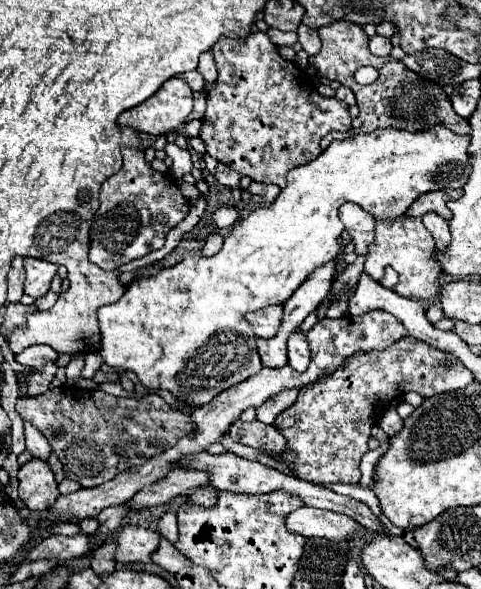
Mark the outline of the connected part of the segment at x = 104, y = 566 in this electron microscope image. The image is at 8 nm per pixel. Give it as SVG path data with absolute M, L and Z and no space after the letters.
M106 541L102 543L98 549L94 549L92 553L92 569L96 573L112 573L116 569L114 563L114 553L116 553L116 543L114 541Z

